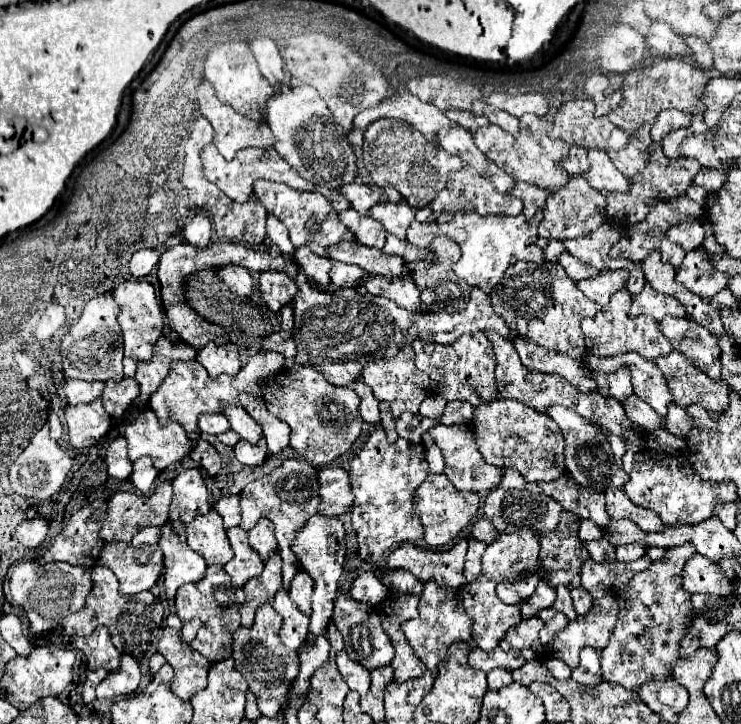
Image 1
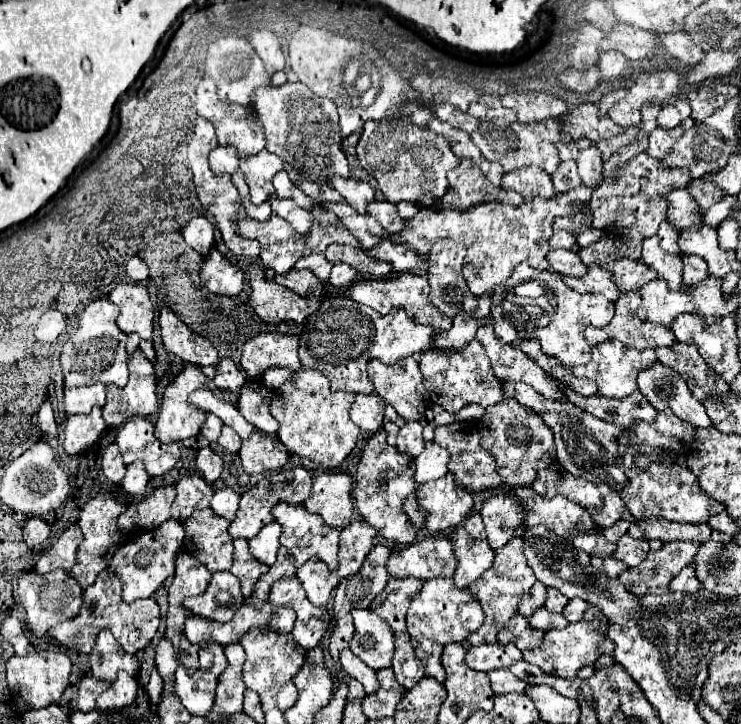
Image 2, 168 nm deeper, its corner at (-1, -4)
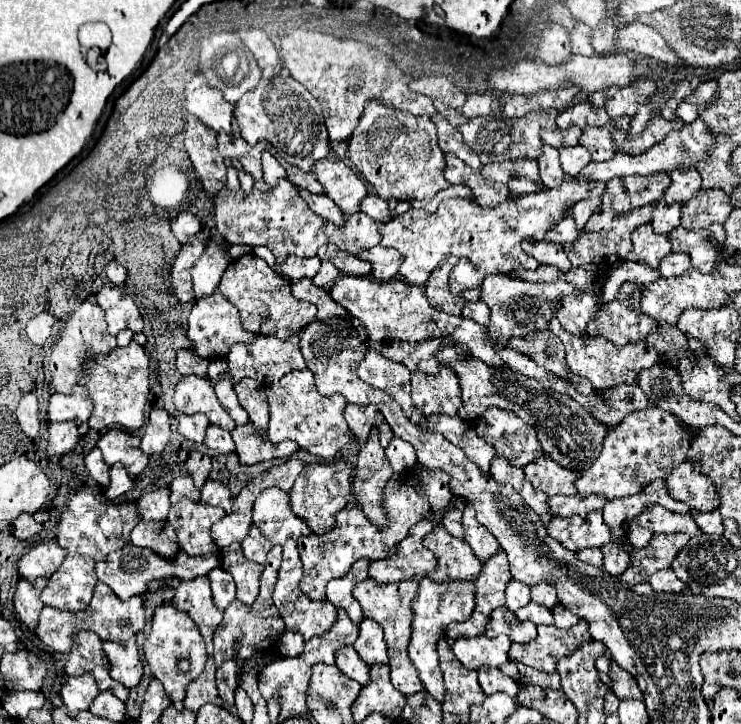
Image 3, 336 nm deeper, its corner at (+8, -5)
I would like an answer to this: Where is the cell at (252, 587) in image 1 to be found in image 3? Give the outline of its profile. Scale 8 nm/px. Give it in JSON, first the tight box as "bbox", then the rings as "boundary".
{"bbox":[213,546,285,668],"boundary":[[[275,546],[269,552],[269,556],[267,556],[265,570],[261,574],[261,592],[259,592],[259,598],[251,606],[243,606],[239,600],[233,600],[229,604],[229,608],[225,608],[225,618],[217,626],[215,636],[213,636],[213,640],[215,640],[213,660],[215,660],[217,668],[225,660],[229,660],[233,656],[239,656],[241,660],[247,660],[247,658],[251,658],[257,652],[275,648],[277,642],[281,640],[281,634],[285,632],[285,624],[281,616],[279,616],[279,610],[275,608],[273,598],[271,598],[275,582],[277,582],[277,570],[279,570],[279,566],[281,566],[281,546]]]}

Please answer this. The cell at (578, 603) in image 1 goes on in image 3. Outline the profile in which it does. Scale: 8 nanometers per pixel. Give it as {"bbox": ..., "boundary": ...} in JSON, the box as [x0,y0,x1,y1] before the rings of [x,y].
{"bbox":[551,604,579,628],"boundary":[[[557,604],[551,612],[553,612],[557,628],[571,628],[571,626],[575,626],[579,622],[579,618],[575,614],[571,614],[563,604]]]}

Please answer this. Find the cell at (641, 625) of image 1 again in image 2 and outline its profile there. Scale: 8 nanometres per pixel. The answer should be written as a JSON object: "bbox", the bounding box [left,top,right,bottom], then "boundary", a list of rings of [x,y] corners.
{"bbox":[620,541,698,597],"boundary":[[[674,541],[666,543],[660,551],[650,551],[646,559],[630,567],[620,575],[620,583],[636,597],[648,593],[672,593],[670,581],[694,561],[698,553],[698,543]]]}

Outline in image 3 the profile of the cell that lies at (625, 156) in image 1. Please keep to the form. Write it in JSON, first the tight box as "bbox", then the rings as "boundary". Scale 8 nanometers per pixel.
{"bbox":[579,126,615,160],"boundary":[[[585,126],[579,144],[591,152],[591,160],[609,160],[615,154],[611,140],[611,126]]]}

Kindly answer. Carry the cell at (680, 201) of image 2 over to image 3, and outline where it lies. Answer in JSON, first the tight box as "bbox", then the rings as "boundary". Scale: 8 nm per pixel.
{"bbox":[665,168,701,204],"boundary":[[[677,168],[671,174],[671,186],[665,192],[665,202],[673,204],[675,200],[687,202],[691,200],[699,188],[701,188],[701,176],[697,172],[697,168]]]}

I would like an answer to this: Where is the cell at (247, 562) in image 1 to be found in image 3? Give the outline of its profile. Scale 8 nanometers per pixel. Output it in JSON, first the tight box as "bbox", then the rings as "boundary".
{"bbox":[221,544,263,604],"boundary":[[[231,544],[229,548],[225,548],[221,564],[223,564],[221,568],[235,578],[237,600],[241,600],[243,604],[253,604],[259,594],[259,576],[263,572],[263,566],[245,560],[241,552],[241,544]]]}

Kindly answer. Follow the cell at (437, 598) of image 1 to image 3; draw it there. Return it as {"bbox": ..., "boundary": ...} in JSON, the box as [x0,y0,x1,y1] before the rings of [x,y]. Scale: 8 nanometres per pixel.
{"bbox":[409,576,475,702],"boundary":[[[425,576],[419,584],[419,592],[413,600],[415,618],[413,618],[413,636],[411,636],[411,644],[409,644],[409,658],[415,664],[425,690],[437,702],[443,702],[445,690],[443,690],[443,684],[441,684],[441,670],[439,670],[439,662],[437,662],[435,644],[441,638],[441,632],[449,622],[467,620],[471,616],[473,608],[475,608],[475,584],[473,582],[463,580],[463,582],[437,584],[437,582],[433,582]]]}

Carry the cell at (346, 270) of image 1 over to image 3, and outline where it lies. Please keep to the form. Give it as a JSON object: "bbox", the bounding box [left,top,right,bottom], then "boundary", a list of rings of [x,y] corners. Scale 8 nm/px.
{"bbox":[313,262,339,290],"boundary":[[[323,262],[321,264],[321,268],[319,268],[319,272],[315,274],[315,278],[313,278],[313,284],[315,286],[319,286],[319,288],[325,288],[325,290],[329,290],[331,286],[333,286],[333,280],[339,276],[339,272],[337,272],[337,268],[333,266],[333,264],[329,264],[329,262]]]}

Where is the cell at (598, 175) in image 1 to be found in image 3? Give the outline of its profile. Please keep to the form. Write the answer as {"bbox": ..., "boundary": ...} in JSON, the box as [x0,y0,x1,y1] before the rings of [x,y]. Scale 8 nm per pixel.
{"bbox":[559,146,589,176],"boundary":[[[561,146],[559,148],[559,160],[561,160],[561,168],[565,174],[575,176],[577,172],[581,172],[581,168],[585,168],[589,164],[589,152],[585,148],[577,148],[577,146]]]}

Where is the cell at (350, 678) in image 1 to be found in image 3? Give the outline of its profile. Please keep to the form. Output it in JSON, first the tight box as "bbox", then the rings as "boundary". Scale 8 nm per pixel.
{"bbox":[335,646,369,686],"boundary":[[[353,646],[341,648],[341,652],[337,652],[335,664],[345,676],[357,680],[361,686],[365,686],[369,682],[369,664],[363,662],[363,658],[355,652]]]}

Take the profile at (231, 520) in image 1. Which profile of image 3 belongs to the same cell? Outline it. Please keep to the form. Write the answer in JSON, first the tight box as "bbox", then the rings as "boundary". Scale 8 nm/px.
{"bbox":[201,480,231,514],"boundary":[[[207,480],[201,488],[201,500],[211,506],[221,506],[227,514],[231,512],[231,492],[227,486],[215,480]]]}

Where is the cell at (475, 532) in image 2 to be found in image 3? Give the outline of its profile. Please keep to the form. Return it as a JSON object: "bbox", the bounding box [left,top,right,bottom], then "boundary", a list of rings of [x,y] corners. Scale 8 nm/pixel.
{"bbox":[441,508,463,538],"boundary":[[[451,508],[445,512],[443,520],[441,520],[441,526],[455,538],[461,538],[461,532],[463,532],[463,526],[461,526],[461,510],[457,508]]]}

